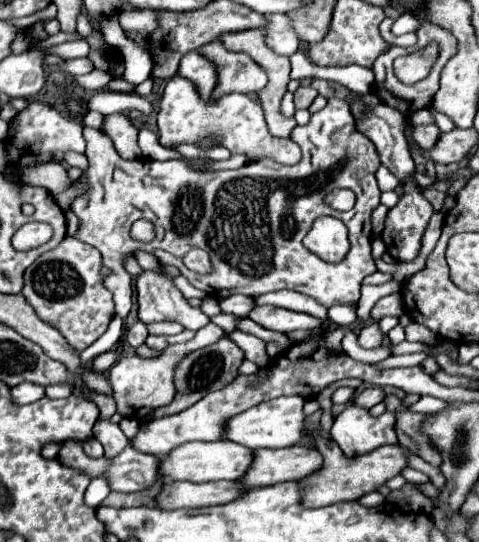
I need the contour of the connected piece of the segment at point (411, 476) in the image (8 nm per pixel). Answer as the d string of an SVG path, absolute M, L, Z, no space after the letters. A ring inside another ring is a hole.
M412 467L402 469L402 477L404 477L408 483L428 483L428 481L430 481L428 475L424 475L422 471L416 471L416 469L412 469Z

